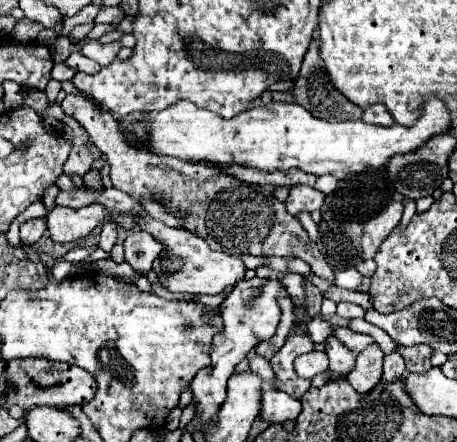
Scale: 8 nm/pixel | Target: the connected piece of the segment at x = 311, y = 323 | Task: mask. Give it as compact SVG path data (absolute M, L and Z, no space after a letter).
M306 316L306 320L304 322L308 322L308 326L304 326L306 330L308 330L308 334L312 336L312 340L314 342L326 342L326 338L332 334L332 324L328 322L328 320L324 320L324 318L310 318L310 316Z

